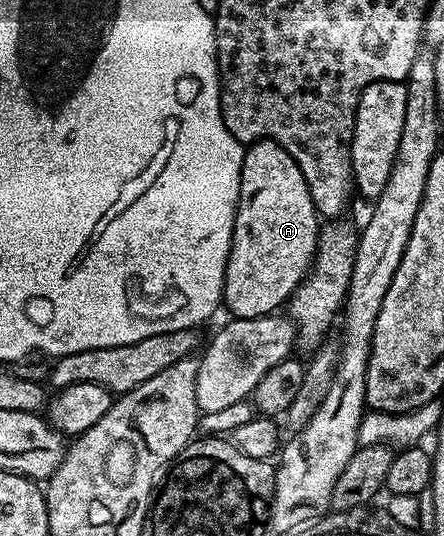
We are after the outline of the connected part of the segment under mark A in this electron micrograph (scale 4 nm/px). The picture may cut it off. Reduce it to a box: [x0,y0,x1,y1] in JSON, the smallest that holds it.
[222,139,322,319]

